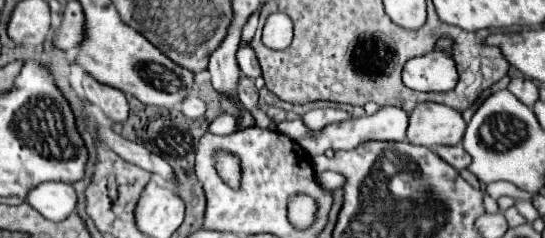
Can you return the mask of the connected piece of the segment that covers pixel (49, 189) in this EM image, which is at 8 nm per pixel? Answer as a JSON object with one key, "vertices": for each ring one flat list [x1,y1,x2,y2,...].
{"vertices":[[43,182,29,190,27,204,43,214,47,220,65,220,77,204,77,196,71,184,65,182]]}

